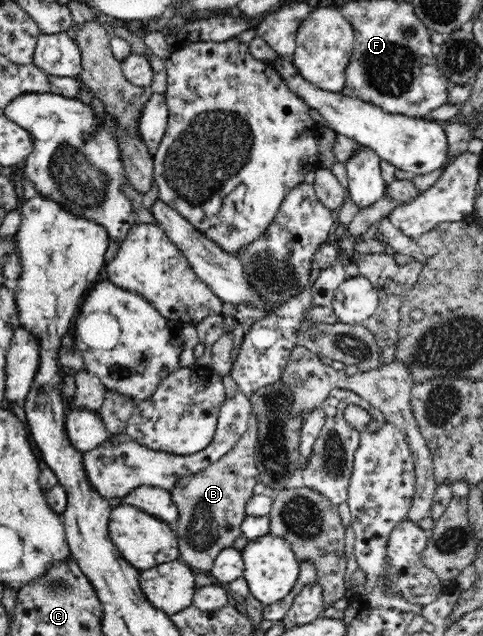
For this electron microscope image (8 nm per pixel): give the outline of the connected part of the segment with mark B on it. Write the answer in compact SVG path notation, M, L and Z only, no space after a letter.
M252 415L248 429L228 453L203 471L182 477L169 491L178 508L178 519L171 528L178 540L179 559L200 572L210 573L218 553L242 535L246 504L254 495L253 487L260 482L254 462L257 447L257 419Z

